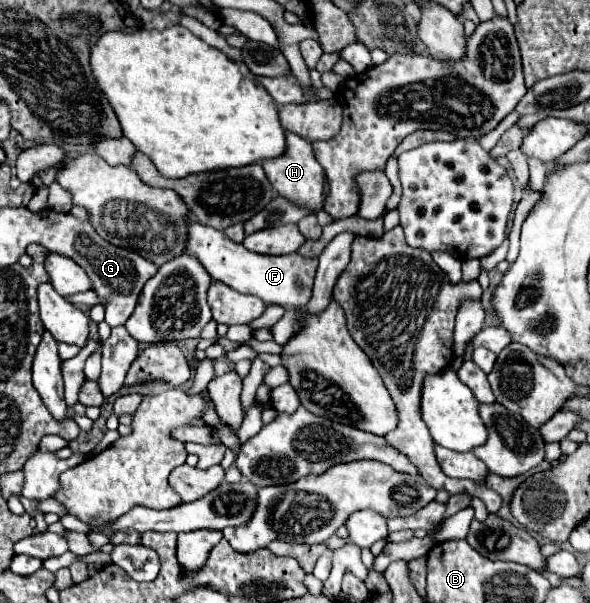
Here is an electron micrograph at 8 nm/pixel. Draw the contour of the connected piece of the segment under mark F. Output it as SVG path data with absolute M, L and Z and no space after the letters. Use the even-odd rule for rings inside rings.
M186 219L186 229L188 229L186 253L194 255L202 263L202 267L206 267L212 279L222 281L224 285L230 285L240 293L256 295L266 305L282 305L286 309L304 307L312 297L312 281L318 267L318 259L306 259L306 257L300 257L298 253L258 255L258 253L246 251L242 243L234 243L232 239L228 239L224 231L206 227L190 219ZM298 283L302 283L302 289L298 289Z

